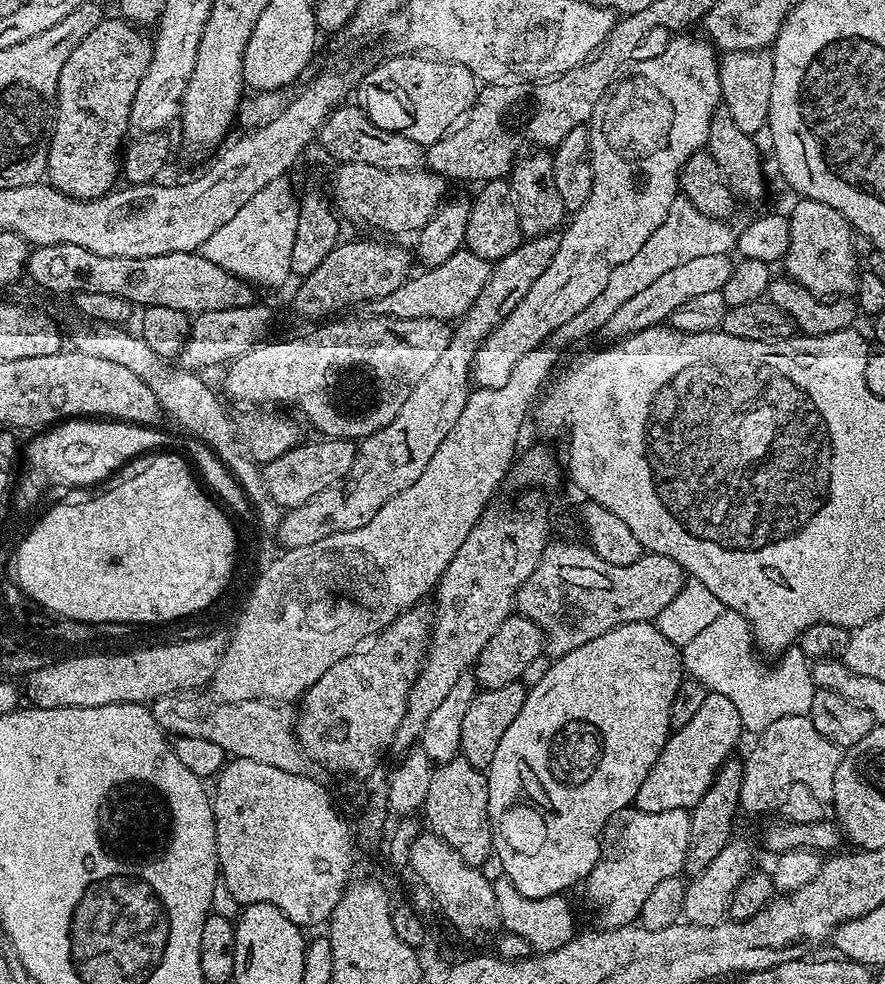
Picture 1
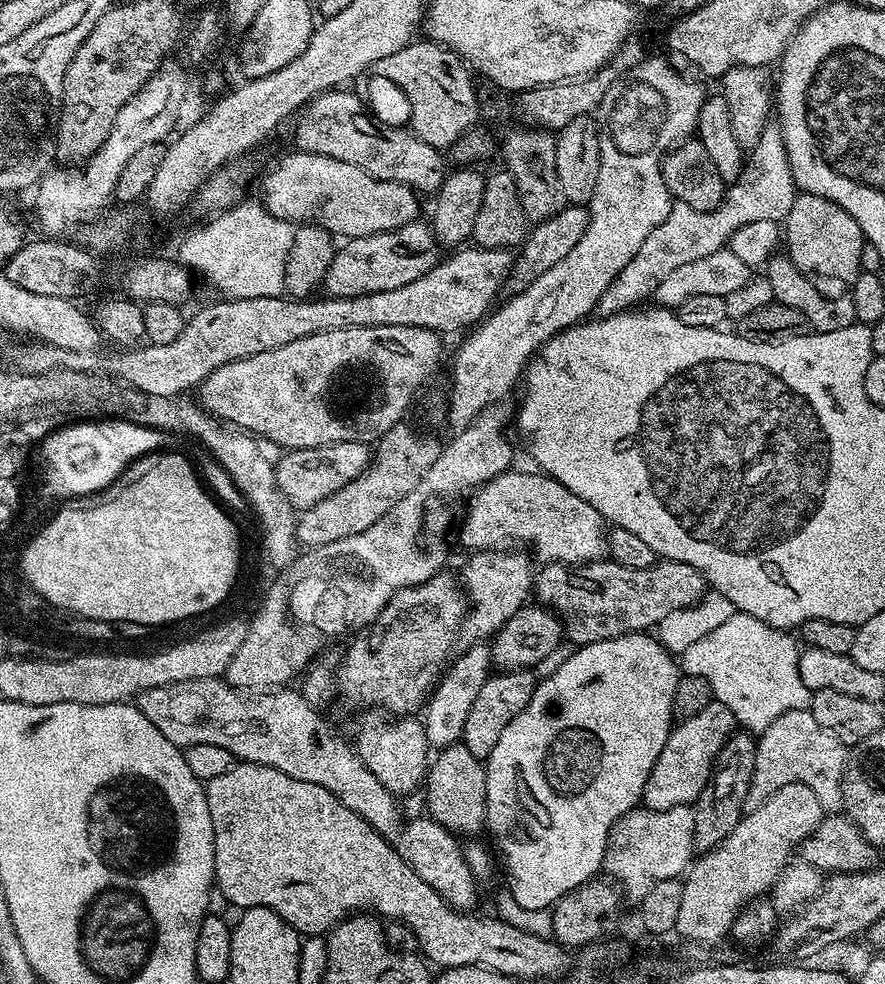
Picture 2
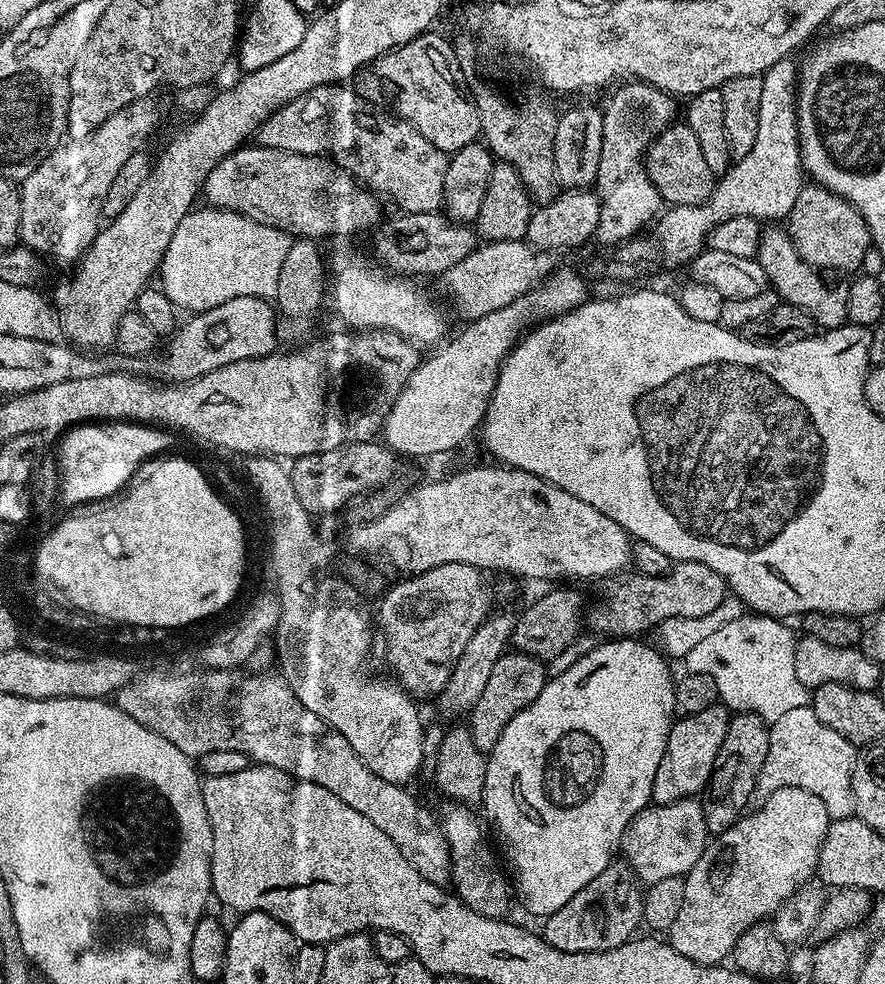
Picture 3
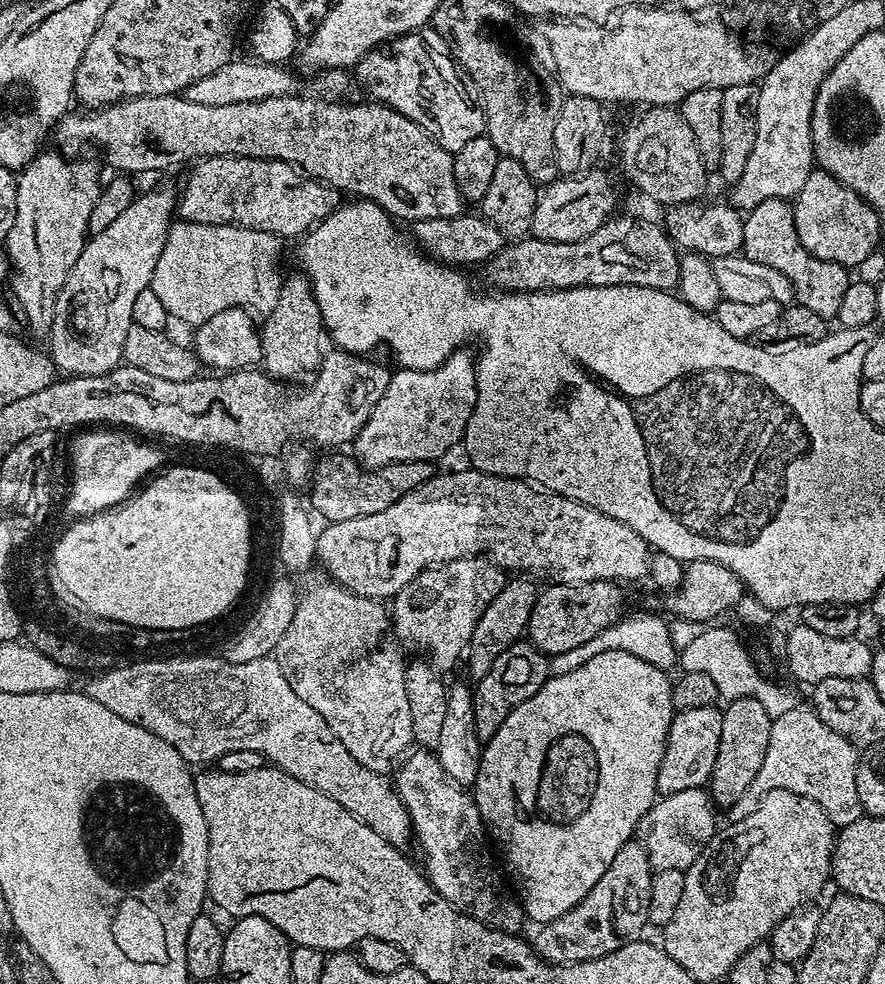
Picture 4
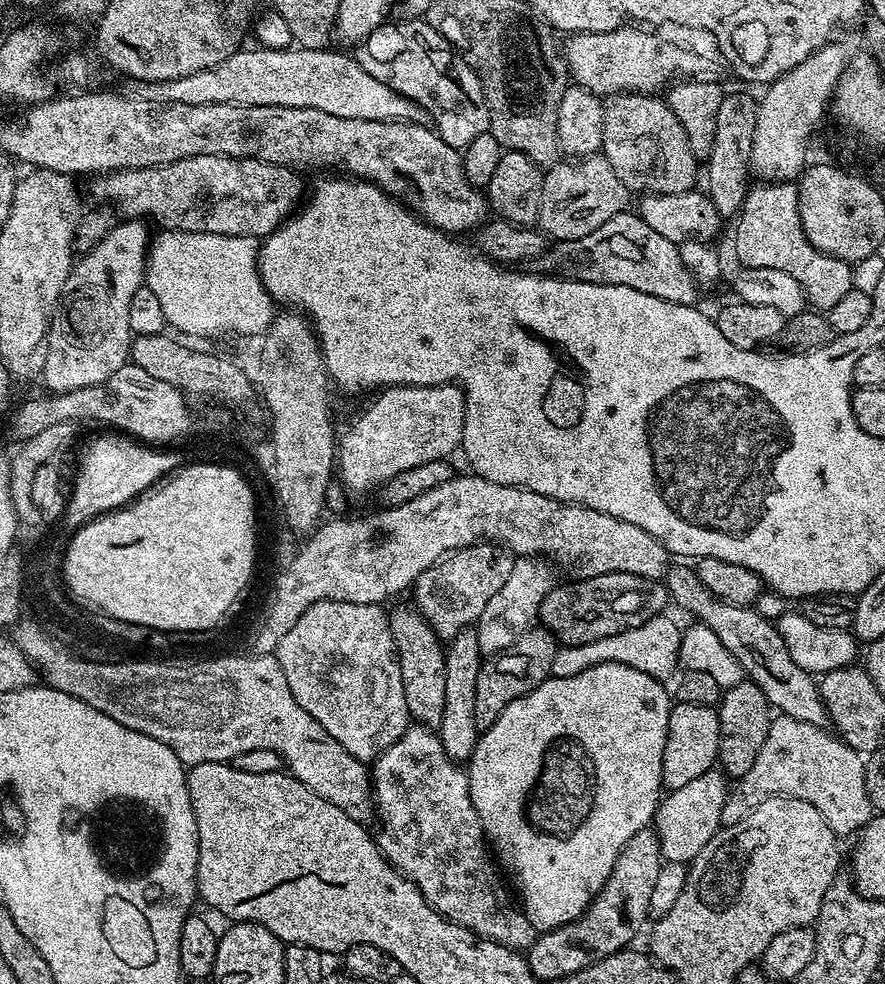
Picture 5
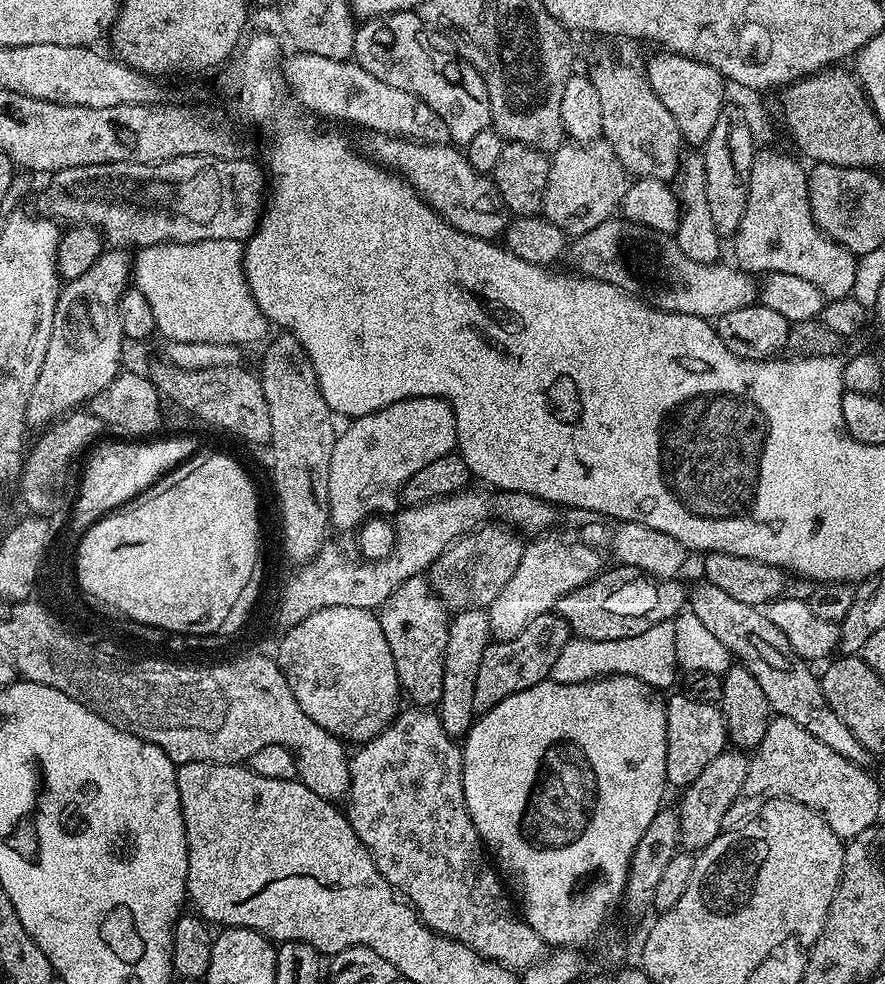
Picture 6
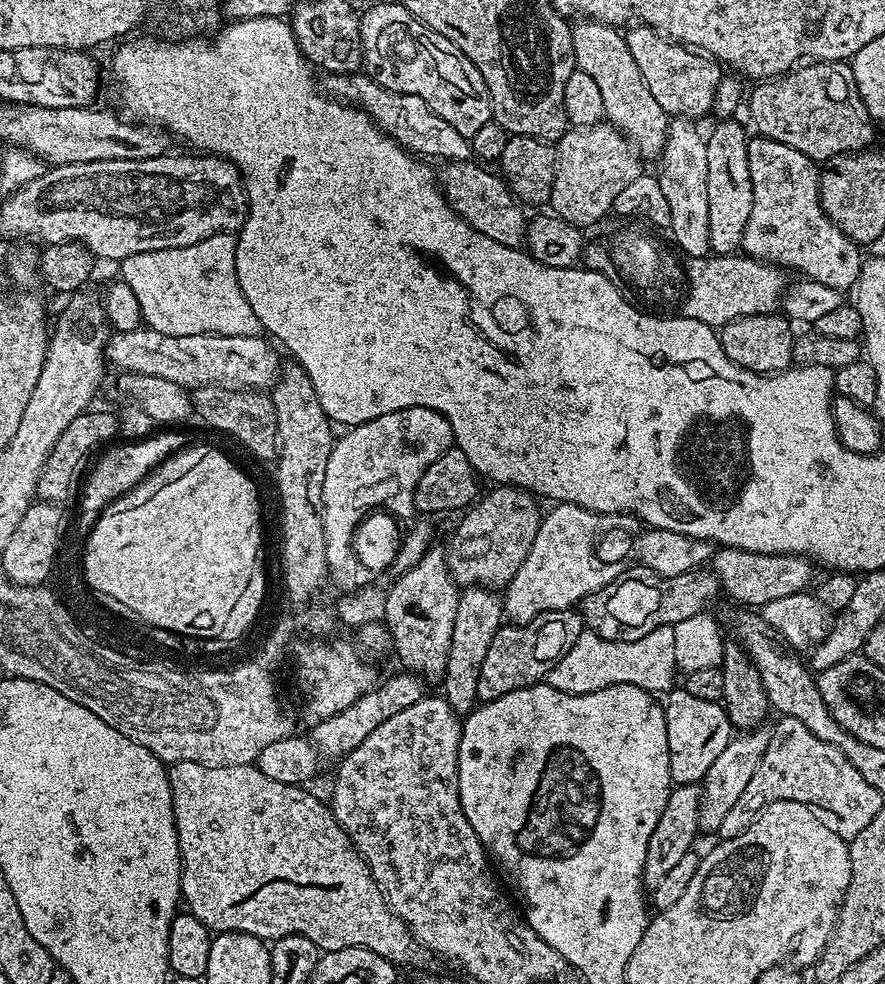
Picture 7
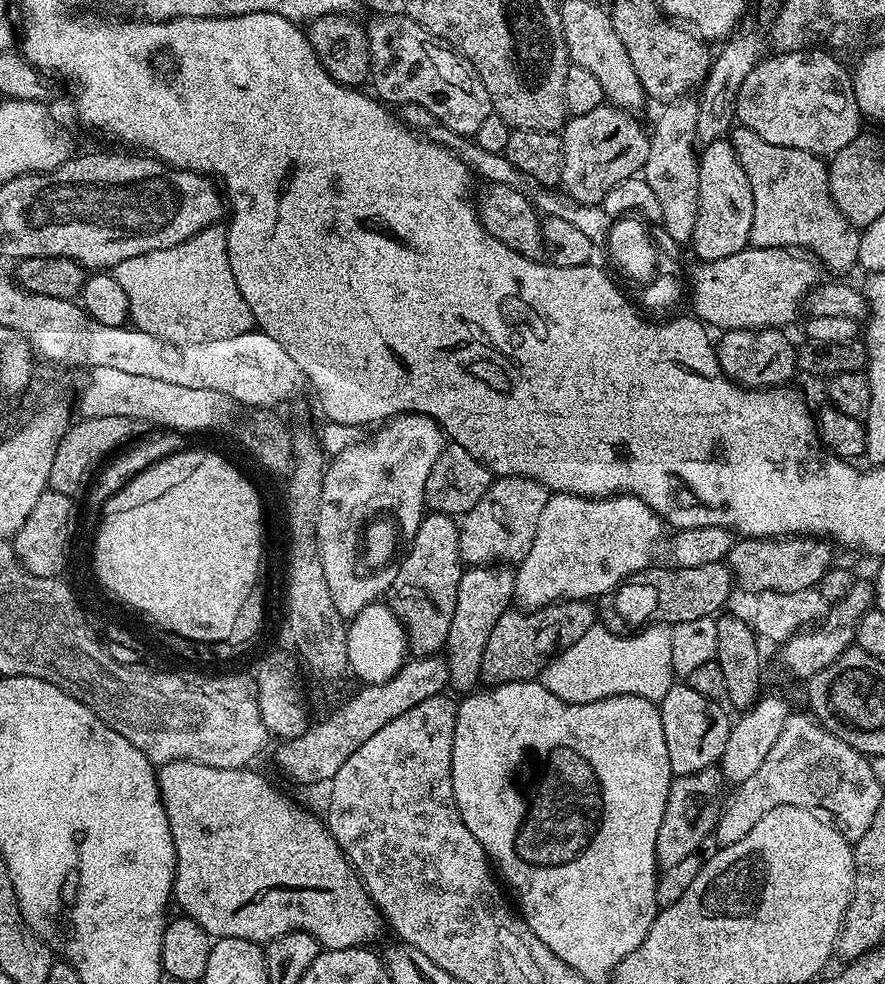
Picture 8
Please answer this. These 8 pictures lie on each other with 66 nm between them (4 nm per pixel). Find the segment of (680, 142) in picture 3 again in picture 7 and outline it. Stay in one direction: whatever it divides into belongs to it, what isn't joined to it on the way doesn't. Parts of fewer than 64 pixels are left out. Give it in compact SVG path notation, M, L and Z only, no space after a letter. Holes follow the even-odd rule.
M584 18L576 23L571 25L576 66L579 71L594 78L598 91L602 93L604 120L623 132L629 145L641 157L659 157L664 150L670 117L666 110L662 110L662 106L658 106L654 94L650 94L646 78L642 78L642 70L638 70L638 65L630 55L625 33L619 27L597 20Z

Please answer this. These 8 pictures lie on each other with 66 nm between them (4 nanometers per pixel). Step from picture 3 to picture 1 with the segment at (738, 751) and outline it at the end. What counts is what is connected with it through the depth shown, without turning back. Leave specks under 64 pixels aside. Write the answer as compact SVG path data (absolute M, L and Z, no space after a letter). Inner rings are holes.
M730 758L718 770L714 782L710 782L710 790L702 794L702 798L690 810L690 842L686 842L686 862L684 872L689 877L702 874L722 850L734 838L732 827L736 824L736 812L741 811L740 791L742 790L743 763L739 759Z

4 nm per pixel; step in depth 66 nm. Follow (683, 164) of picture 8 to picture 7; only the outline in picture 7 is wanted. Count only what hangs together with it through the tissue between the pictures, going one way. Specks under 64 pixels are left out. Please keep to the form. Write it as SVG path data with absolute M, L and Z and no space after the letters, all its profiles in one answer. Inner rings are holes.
M672 118L668 122L668 133L664 150L658 157L660 172L655 173L663 197L670 206L670 222L667 231L674 242L682 245L686 256L709 255L709 206L707 205L707 139L688 118Z

